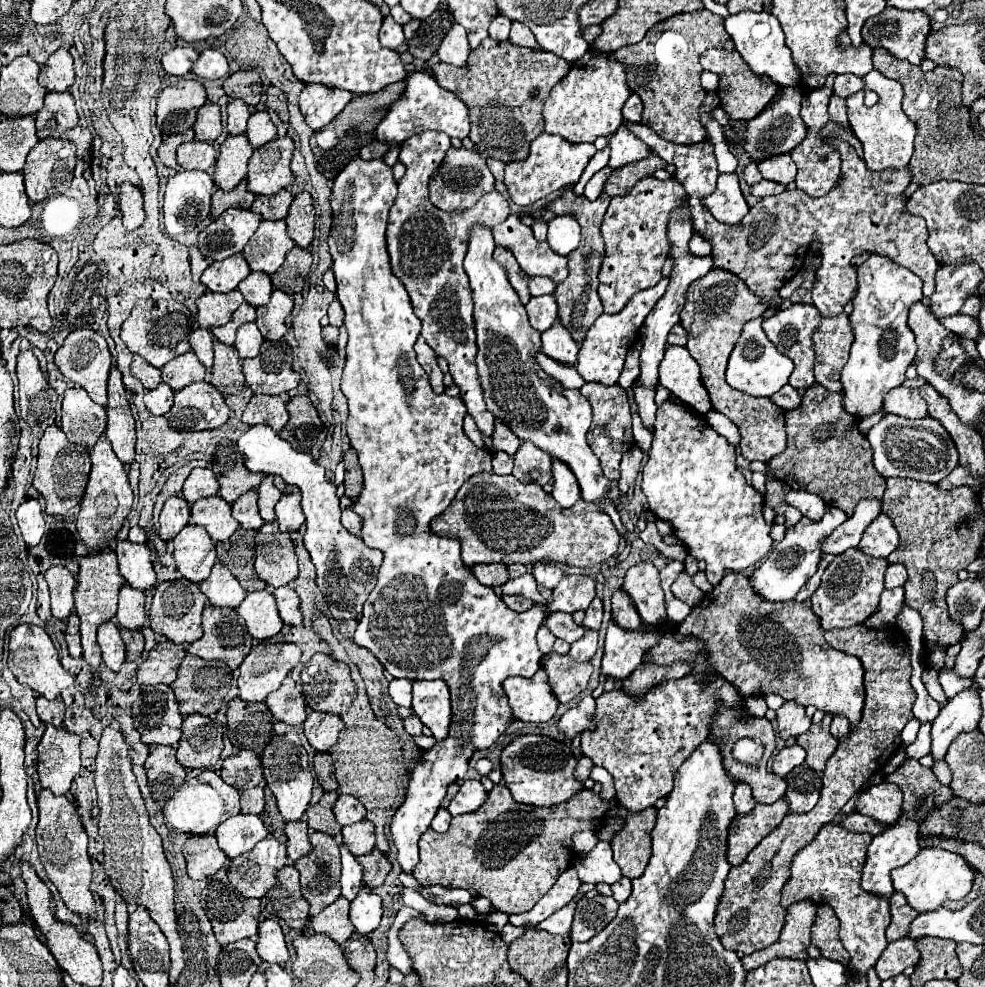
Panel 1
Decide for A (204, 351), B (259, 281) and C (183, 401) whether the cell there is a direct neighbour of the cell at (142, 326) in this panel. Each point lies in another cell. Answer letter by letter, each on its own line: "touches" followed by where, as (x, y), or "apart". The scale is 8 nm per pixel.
A: touches (187, 340)
B: apart
C: apart

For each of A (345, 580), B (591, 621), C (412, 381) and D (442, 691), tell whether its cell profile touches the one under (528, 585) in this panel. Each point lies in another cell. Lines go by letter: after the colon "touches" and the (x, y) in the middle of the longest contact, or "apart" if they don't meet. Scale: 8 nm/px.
A: apart
B: apart
C: touches (541, 604)
D: apart

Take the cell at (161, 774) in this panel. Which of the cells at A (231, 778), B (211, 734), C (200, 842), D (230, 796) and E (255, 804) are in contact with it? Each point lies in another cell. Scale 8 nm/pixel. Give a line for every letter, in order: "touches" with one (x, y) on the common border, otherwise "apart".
A: apart
B: touches (178, 760)
C: apart
D: touches (177, 789)
E: apart

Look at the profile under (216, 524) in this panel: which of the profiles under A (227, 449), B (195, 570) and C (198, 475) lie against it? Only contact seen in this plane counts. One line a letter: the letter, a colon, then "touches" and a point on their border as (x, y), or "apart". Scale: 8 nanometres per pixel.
A: touches (224, 498)
B: touches (205, 530)
C: touches (203, 497)

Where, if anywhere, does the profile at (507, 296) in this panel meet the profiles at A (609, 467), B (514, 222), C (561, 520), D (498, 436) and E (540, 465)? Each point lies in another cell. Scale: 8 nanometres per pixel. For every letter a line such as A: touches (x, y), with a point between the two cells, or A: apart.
A: touches (587, 439)
B: touches (493, 238)
C: touches (587, 501)
D: touches (509, 428)
E: touches (539, 447)

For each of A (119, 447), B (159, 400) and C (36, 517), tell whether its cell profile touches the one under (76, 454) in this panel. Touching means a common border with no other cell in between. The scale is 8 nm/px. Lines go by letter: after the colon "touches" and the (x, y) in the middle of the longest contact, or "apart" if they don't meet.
A: apart
B: apart
C: touches (43, 509)

